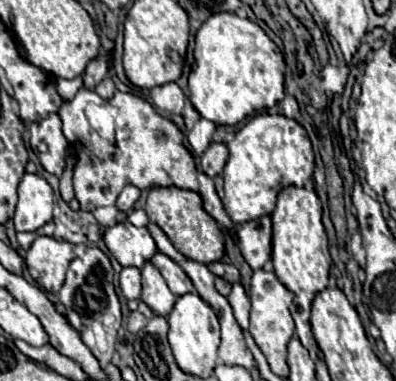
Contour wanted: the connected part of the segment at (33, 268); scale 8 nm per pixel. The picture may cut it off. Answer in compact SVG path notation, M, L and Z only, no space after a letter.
M37 236L27 250L25 264L29 274L49 292L57 294L65 282L69 262L75 258L73 244L53 236Z

